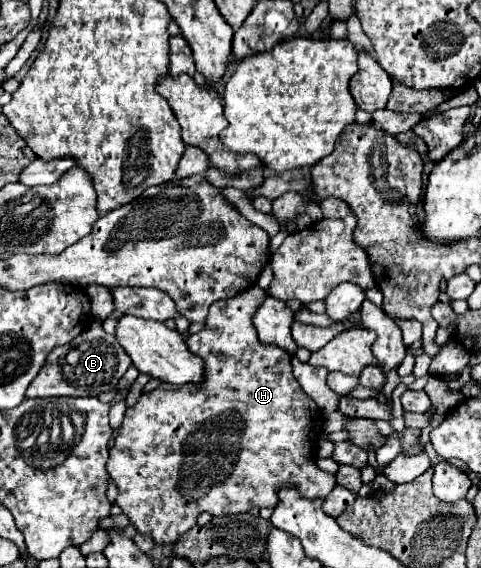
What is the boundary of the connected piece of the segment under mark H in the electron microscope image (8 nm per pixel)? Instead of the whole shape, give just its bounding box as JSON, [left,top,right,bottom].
[107,286,335,546]

